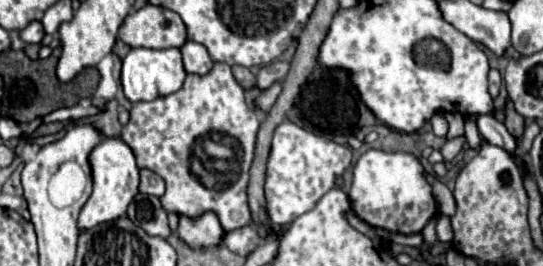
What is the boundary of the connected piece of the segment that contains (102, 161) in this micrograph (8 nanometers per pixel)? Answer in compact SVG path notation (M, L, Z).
M102 138L94 146L94 150L90 152L88 160L90 160L90 168L92 168L94 190L92 190L92 196L88 198L88 202L84 204L82 212L80 212L80 218L78 218L80 230L92 228L100 222L116 220L122 214L126 214L128 204L138 194L138 182L140 182L140 174L138 174L140 168L136 166L136 160L134 160L130 146L122 138Z

